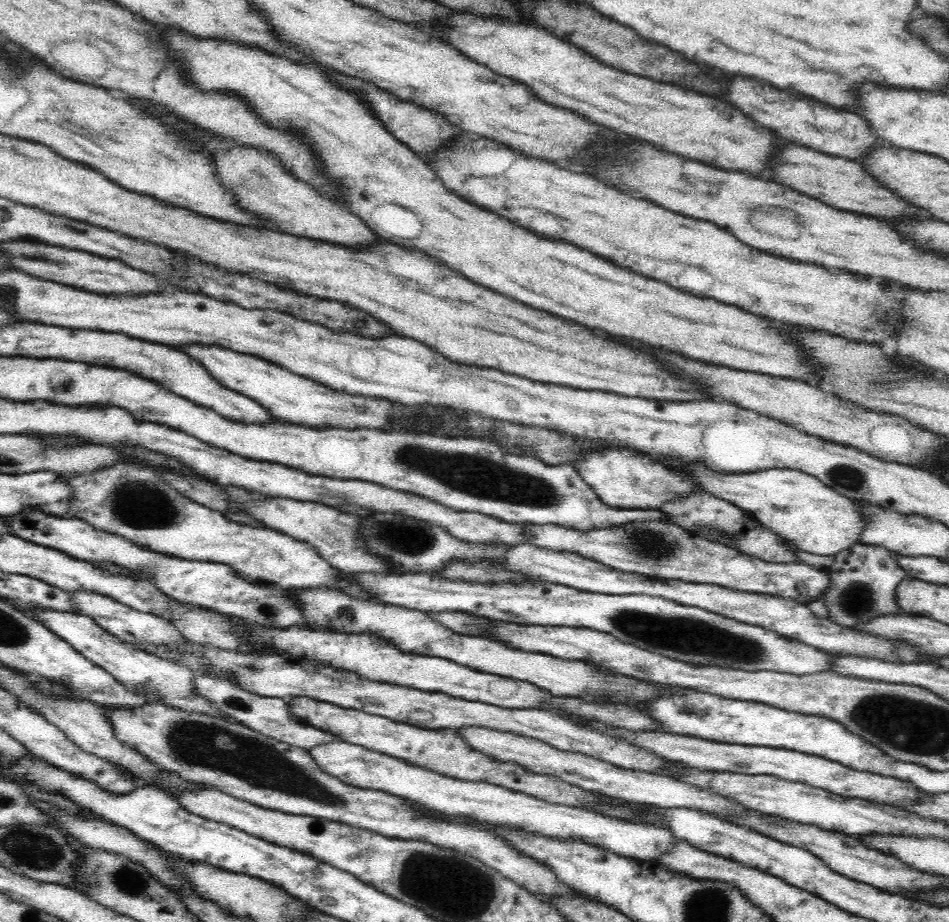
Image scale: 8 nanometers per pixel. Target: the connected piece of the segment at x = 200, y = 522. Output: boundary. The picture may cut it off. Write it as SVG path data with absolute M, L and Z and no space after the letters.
M118 463L64 480L72 487L72 493L76 493L72 517L98 530L124 536L142 549L184 560L228 564L250 581L282 589L330 588L354 598L354 601L384 604L361 584L320 558L312 546L274 529L235 524L220 512L183 498L148 467Z

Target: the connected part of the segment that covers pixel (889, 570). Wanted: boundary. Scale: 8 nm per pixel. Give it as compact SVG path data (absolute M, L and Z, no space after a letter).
M861 543L854 544L852 548L838 552L834 556L834 561L832 564L826 568L826 575L828 575L828 588L818 596L818 598L824 601L826 605L828 620L838 624L842 627L852 627L855 628L858 624L868 624L876 618L884 618L884 616L902 616L904 613L900 606L898 606L896 595L897 586L904 579L907 578L904 569L900 569L896 565L889 552L880 546L875 545L864 545Z

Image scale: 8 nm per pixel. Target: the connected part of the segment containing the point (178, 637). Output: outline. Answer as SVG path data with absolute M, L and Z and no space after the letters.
M72 591L71 599L82 615L92 618L98 626L107 630L110 634L117 636L122 642L132 643L133 645L150 643L150 645L156 645L156 647L162 645L162 647L166 647L166 651L180 651L180 653L183 646L188 642L182 636L182 633L170 622L152 614L137 612L129 608L129 606L120 603L120 601L100 595L100 593Z

